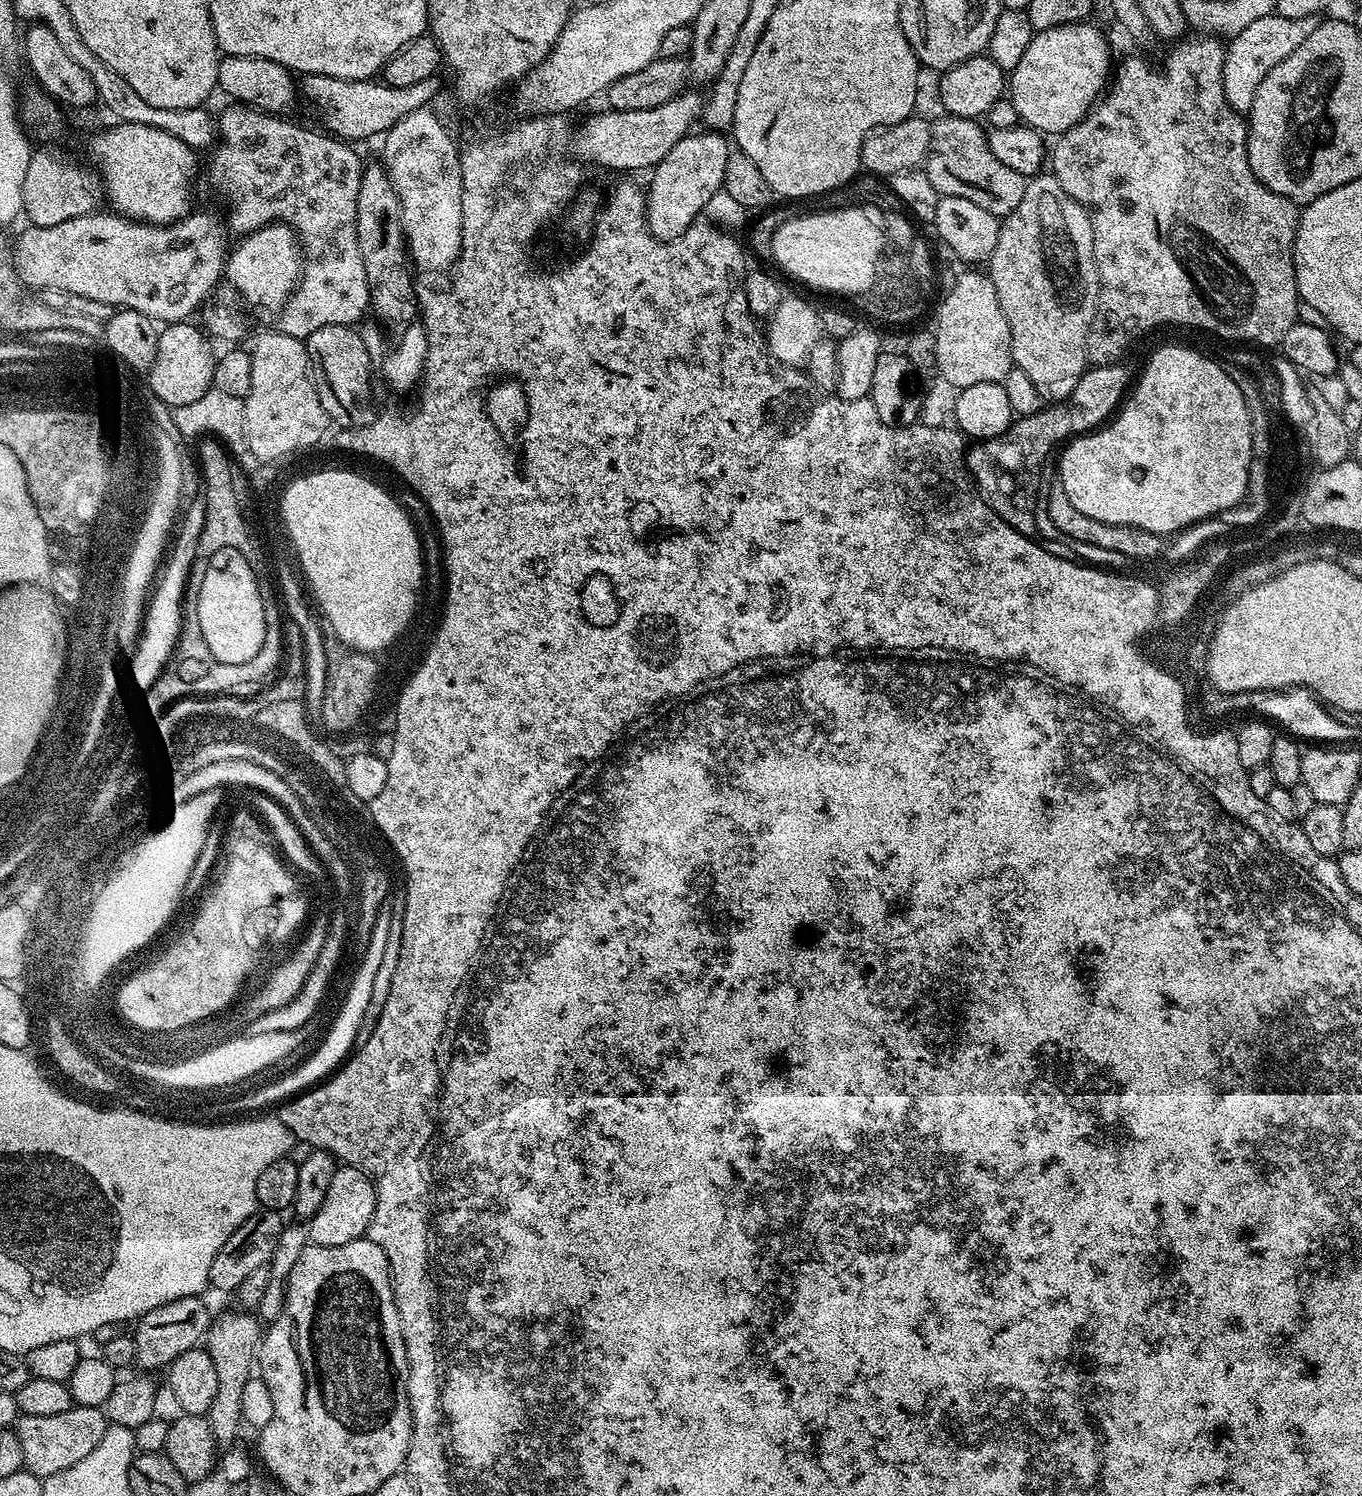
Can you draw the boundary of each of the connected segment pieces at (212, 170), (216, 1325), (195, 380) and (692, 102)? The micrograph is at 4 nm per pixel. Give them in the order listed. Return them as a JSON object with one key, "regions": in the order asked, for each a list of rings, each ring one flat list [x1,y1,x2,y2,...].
{"regions":[[[239,102,231,106,233,108,218,116,218,139,208,160,208,176,213,186,228,199,227,227,232,227,237,237,243,238,268,224,285,224,296,231,296,239,300,242,300,278,291,296,279,309,279,331,304,340,322,326,359,325,365,319,364,311,369,311,370,297,356,231,362,163,359,154,352,149,355,147,327,131,315,132,312,128,291,124,284,120,288,118,276,114,261,112]],[[228,1312,225,1316,217,1315,206,1337,206,1347,214,1362,214,1371,218,1374,218,1394,214,1394,214,1402,210,1406,207,1418,216,1439,217,1449,220,1450,231,1448,237,1443,236,1435,239,1434,240,1428,242,1429,242,1389,248,1380,253,1379,254,1365,258,1360,258,1349,262,1339,261,1321,255,1315,240,1312]],[[192,322,167,325,160,332,154,362,146,372,147,387,172,410,190,406,190,402,198,402,198,398,202,398,202,394,206,394,212,387,217,353,212,352,213,341,199,327,197,328]],[[685,90,670,102,650,110,600,112,581,126,576,136,576,152,604,168,617,168,624,172,620,174,632,174,628,172,636,172,639,168,651,169,660,164,670,150,674,150,683,136,693,131,692,123,701,119,704,102,703,95]]]}

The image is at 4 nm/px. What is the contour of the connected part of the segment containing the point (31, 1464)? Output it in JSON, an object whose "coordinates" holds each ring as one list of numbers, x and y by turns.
{"coordinates":[[77,1403,63,1414,49,1414,46,1418,17,1416,14,1431,22,1446,27,1471,41,1478,53,1476,74,1466,74,1462,82,1462,82,1458,86,1458,86,1454,90,1454,90,1450,102,1442,102,1434,109,1428,110,1421,103,1407,89,1404]]}

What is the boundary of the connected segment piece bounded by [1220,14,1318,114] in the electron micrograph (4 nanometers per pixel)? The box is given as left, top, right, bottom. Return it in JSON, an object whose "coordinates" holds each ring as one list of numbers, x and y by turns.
{"coordinates":[[1271,14,1257,18,1250,26,1246,26,1240,33,1233,35,1227,41,1224,49,1224,65,1222,66,1222,82,1224,100,1232,107,1233,112,1246,114,1252,109,1252,96,1258,90,1262,78,1282,62,1316,29,1317,17,1294,18,1287,20,1281,16]]}

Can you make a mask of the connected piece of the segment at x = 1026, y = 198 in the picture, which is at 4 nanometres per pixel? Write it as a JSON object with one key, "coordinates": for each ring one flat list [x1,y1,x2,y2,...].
{"coordinates":[[1056,176,1031,177,1024,185,1022,202,1000,220,998,242,986,261,986,274,994,282,1010,326,1013,365,1030,378,1041,401,1067,401,1089,367,1088,331,1092,319,1097,319,1100,303,1088,209,1062,190]]}

